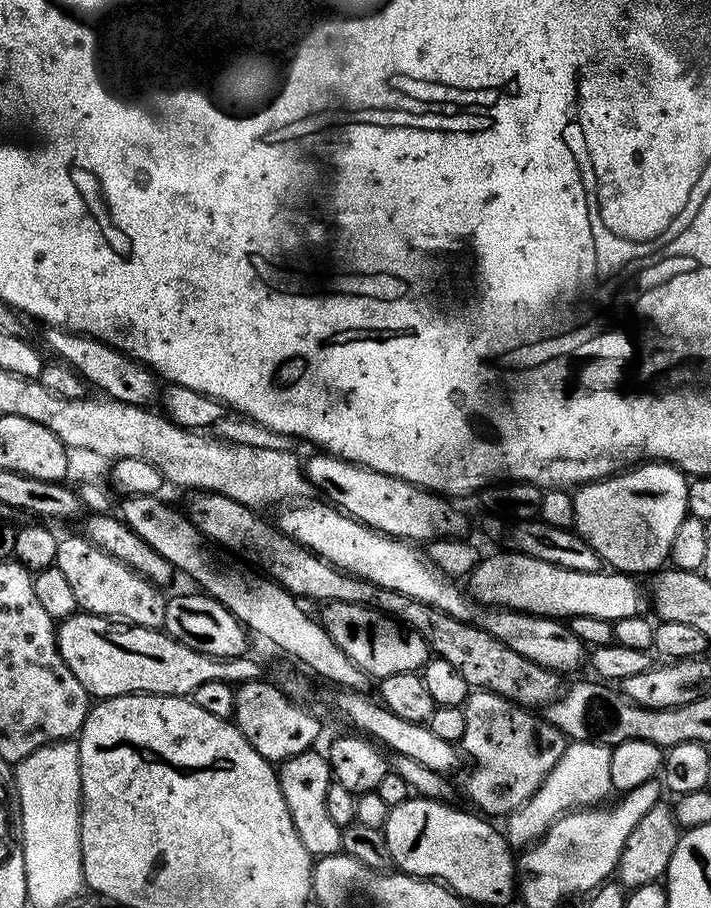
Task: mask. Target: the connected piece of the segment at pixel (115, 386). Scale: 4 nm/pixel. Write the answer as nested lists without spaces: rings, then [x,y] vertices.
[[[45,327],[43,347],[52,351],[55,359],[66,363],[83,376],[97,393],[103,394],[107,399],[126,402],[127,404],[139,404],[148,406],[157,399],[158,377],[151,368],[145,364],[139,364],[134,358],[130,358],[125,352],[120,352],[114,346],[102,342],[93,336],[83,336],[80,332],[68,332],[65,328]]]

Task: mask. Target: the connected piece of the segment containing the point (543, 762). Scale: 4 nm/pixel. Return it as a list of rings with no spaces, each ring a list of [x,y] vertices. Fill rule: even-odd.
[[[469,691],[462,705],[466,714],[466,734],[462,752],[472,759],[473,768],[464,780],[464,792],[477,813],[488,818],[506,818],[518,810],[542,786],[546,774],[554,770],[558,758],[568,749],[569,739],[543,715],[493,692]]]

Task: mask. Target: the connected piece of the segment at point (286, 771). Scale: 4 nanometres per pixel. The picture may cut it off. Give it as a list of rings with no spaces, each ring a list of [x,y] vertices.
[[[309,750],[302,754],[294,754],[294,758],[283,760],[278,766],[282,798],[286,798],[286,806],[290,809],[290,818],[294,818],[294,830],[298,830],[298,838],[302,838],[302,846],[313,856],[335,856],[342,849],[342,829],[333,822],[330,814],[326,814],[326,792],[334,783],[332,768],[328,765],[327,755],[323,751]]]

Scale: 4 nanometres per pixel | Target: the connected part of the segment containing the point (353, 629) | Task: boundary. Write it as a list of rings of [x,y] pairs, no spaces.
[[[333,600],[323,605],[324,613],[318,616],[324,629],[338,642],[338,646],[348,655],[350,662],[354,662],[366,673],[369,678],[379,678],[390,674],[406,674],[407,672],[420,672],[430,659],[430,649],[426,638],[422,634],[413,632],[411,628],[392,619],[377,608],[370,608],[367,604],[347,604]]]

